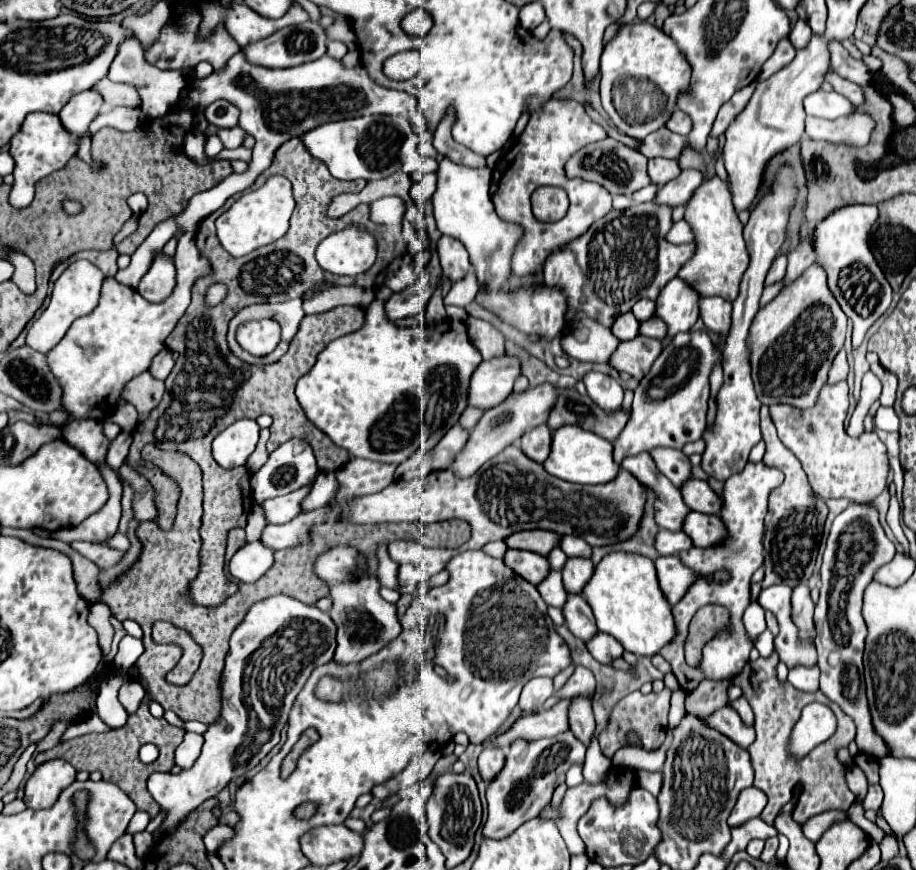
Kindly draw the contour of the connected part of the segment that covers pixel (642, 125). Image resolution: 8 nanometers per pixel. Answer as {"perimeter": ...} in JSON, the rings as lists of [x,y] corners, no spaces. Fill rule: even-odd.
{"perimeter":[[[643,21],[643,23],[627,23],[619,29],[617,37],[605,45],[601,55],[601,101],[603,109],[611,117],[613,125],[623,131],[629,137],[645,139],[649,133],[665,127],[669,121],[669,115],[677,109],[677,95],[681,91],[689,91],[689,79],[691,79],[691,67],[685,59],[685,53],[679,51],[677,43],[669,35],[663,33],[663,29]]]}

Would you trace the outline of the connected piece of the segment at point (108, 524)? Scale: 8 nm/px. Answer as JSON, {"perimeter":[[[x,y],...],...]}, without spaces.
{"perimeter":[[[103,467],[101,469],[103,479],[109,487],[109,501],[105,503],[105,507],[101,511],[97,511],[95,515],[91,515],[89,519],[85,519],[81,525],[73,527],[73,529],[61,529],[55,533],[55,539],[65,541],[65,543],[73,543],[73,541],[91,541],[91,543],[101,543],[101,541],[109,541],[119,527],[119,517],[121,517],[121,483],[119,477],[115,475],[113,469]]]}

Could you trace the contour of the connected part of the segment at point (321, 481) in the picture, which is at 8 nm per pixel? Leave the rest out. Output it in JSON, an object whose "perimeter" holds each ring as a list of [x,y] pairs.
{"perimeter":[[[321,473],[315,479],[315,485],[313,485],[311,491],[313,493],[309,493],[307,499],[303,501],[305,511],[313,511],[313,509],[329,505],[335,499],[337,491],[339,491],[339,483],[335,479],[335,473]]]}

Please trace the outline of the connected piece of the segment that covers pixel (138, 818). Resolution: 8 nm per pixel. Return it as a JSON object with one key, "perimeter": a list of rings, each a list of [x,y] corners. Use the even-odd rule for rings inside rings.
{"perimeter":[[[137,811],[137,813],[133,815],[129,827],[127,827],[127,833],[131,833],[131,835],[141,833],[141,831],[145,831],[147,825],[149,825],[149,813],[145,813],[145,811]]]}

